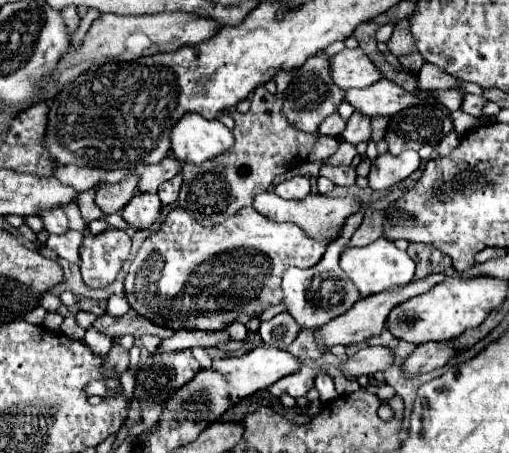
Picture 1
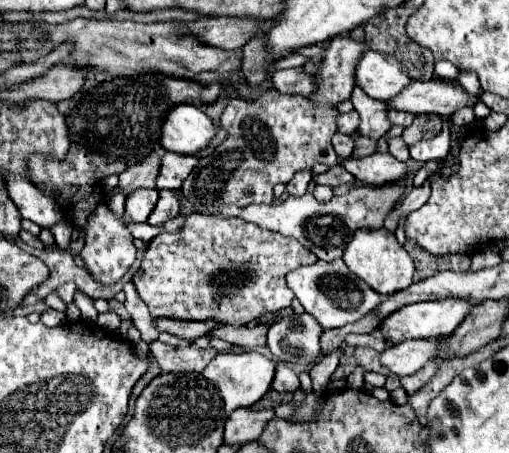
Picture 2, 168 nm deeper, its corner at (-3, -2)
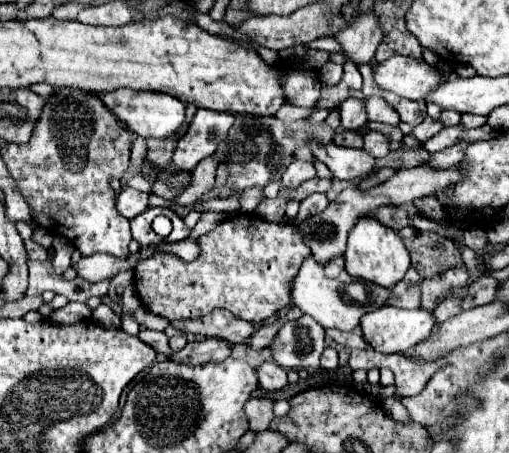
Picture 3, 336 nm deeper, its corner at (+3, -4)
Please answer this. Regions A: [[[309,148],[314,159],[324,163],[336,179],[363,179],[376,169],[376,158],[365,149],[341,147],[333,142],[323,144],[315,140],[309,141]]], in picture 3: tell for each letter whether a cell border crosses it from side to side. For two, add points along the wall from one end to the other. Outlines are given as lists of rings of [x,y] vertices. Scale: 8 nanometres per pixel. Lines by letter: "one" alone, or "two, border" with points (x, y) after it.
A: one

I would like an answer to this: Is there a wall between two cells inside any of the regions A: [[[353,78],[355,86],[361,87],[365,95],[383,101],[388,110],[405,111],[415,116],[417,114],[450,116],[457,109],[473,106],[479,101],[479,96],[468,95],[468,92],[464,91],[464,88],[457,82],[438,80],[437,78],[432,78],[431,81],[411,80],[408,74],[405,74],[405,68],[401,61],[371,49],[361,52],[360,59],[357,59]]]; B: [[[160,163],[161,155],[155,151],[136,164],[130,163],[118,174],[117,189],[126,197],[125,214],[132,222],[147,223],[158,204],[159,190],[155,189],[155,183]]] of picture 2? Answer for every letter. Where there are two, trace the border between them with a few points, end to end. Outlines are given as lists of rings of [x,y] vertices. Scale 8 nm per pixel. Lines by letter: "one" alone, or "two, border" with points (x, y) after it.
A: two, border (411, 80), (396, 94), (383, 101)
B: two, border (154, 188), (141, 187), (133, 190), (126, 197)

